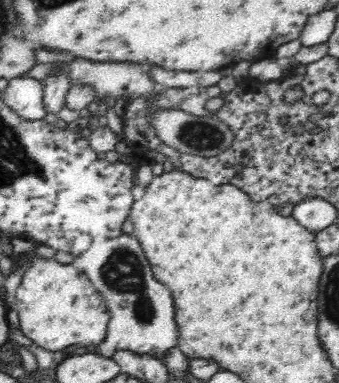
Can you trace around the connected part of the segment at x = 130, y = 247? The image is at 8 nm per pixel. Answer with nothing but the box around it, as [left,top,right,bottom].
[74,232,178,358]

